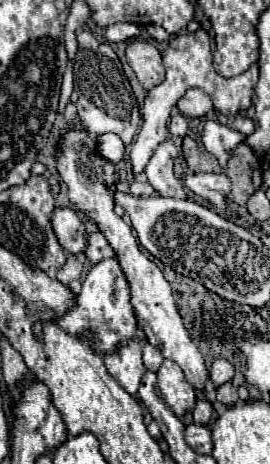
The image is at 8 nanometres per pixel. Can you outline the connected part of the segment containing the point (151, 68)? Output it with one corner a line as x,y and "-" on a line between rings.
146,40
130,42
126,48
126,60
146,90
158,86
165,78
165,68
158,48

